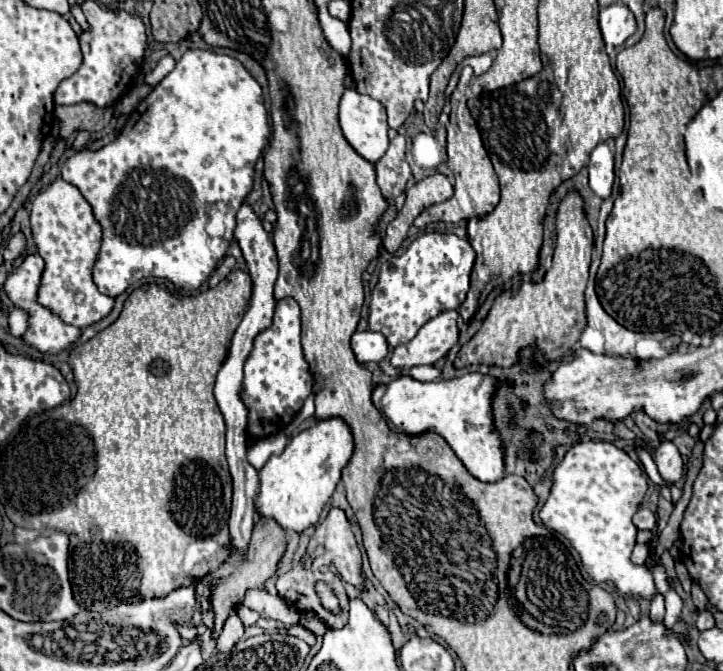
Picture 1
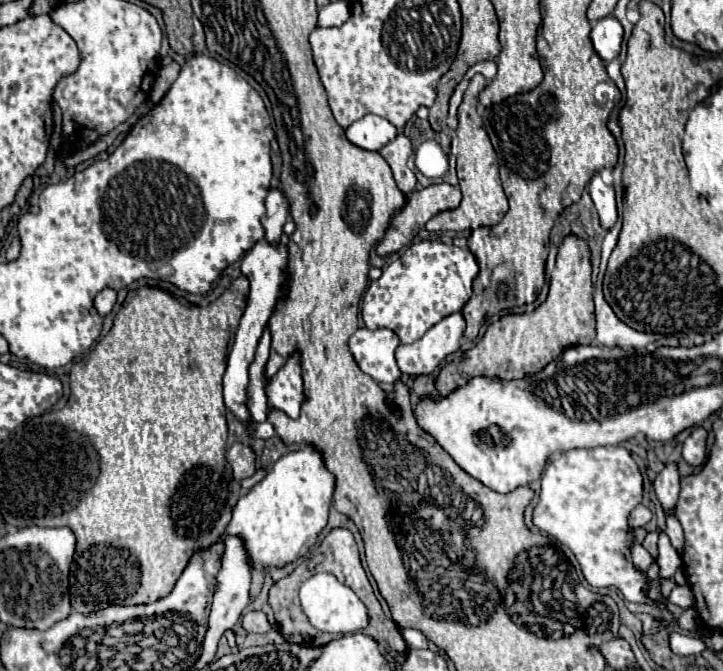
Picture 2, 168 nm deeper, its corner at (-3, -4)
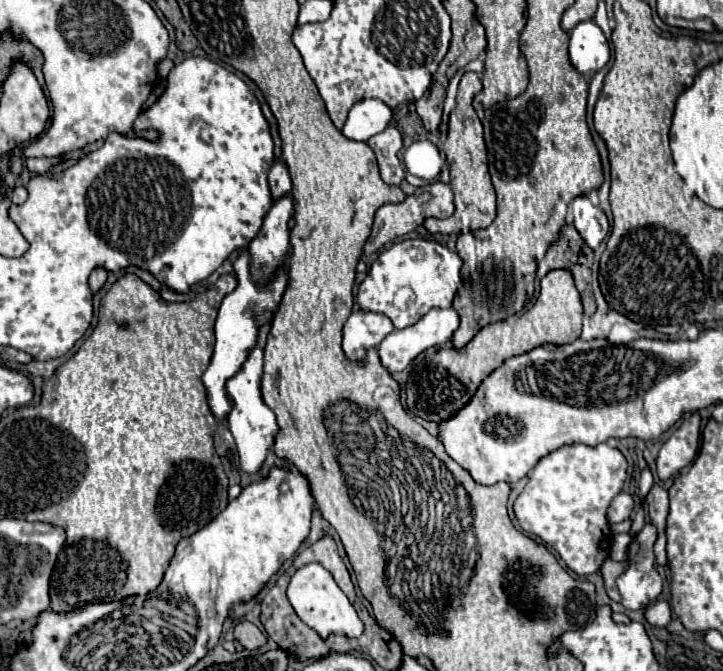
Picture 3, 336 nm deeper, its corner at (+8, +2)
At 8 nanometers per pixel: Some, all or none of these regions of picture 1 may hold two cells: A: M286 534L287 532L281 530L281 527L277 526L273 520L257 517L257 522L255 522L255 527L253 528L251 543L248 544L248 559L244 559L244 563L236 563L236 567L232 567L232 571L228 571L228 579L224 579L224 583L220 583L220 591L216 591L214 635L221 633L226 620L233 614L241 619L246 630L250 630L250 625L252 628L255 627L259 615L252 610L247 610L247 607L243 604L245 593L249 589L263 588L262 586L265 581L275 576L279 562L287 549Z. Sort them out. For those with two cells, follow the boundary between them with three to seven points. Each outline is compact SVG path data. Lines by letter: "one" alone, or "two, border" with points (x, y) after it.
A: one

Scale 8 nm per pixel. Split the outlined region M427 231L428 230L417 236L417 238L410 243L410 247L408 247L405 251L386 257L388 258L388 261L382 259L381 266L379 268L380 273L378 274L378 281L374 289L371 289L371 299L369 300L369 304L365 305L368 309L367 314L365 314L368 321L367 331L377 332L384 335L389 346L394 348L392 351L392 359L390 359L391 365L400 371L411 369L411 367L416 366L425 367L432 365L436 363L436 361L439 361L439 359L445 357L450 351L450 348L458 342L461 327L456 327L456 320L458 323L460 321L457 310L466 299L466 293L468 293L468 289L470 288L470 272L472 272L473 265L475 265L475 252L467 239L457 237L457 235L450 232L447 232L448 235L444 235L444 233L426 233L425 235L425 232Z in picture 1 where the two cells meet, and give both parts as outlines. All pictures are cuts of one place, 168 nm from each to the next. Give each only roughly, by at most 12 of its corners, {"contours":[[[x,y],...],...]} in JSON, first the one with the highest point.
{"contours":[[[450,232],[382,259],[367,331],[399,347],[458,310],[475,252]],[[457,310],[440,313],[395,347],[400,371],[442,359],[458,342]]]}

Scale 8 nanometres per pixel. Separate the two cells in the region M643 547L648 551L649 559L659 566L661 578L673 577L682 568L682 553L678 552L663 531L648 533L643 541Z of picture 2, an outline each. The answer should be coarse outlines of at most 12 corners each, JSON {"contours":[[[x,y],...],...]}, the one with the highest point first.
{"contours":[[[658,531],[648,533],[643,547],[655,561],[658,552]],[[658,531],[655,562],[661,578],[673,577],[683,565],[682,553]]]}

